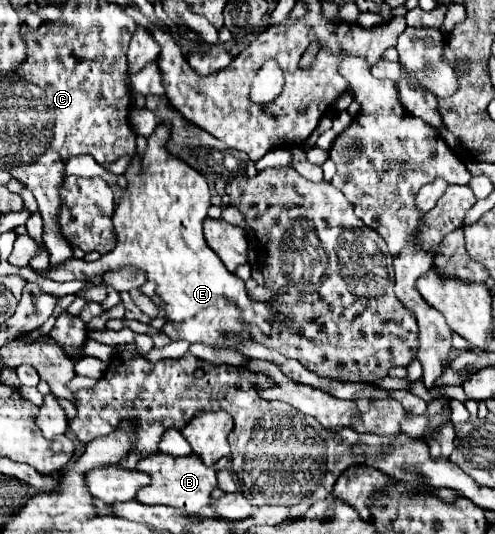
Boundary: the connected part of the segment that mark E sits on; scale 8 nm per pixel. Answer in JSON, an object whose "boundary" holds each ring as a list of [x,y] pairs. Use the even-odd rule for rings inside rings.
{"boundary":[[[157,125],[155,133],[147,139],[147,151],[143,157],[135,157],[125,177],[129,181],[119,201],[113,225],[117,233],[117,245],[111,253],[105,253],[97,261],[73,259],[61,267],[47,269],[45,275],[53,281],[87,281],[89,277],[103,277],[119,267],[135,267],[147,275],[147,281],[157,283],[159,307],[165,311],[163,333],[169,339],[185,339],[189,343],[207,343],[215,349],[237,351],[229,335],[241,341],[255,341],[247,331],[247,325],[259,327],[265,337],[271,335],[273,323],[283,323],[285,315],[273,311],[265,301],[255,301],[245,291],[245,283],[229,273],[221,259],[209,249],[203,237],[203,221],[211,207],[211,193],[207,181],[167,153],[165,143],[169,139],[167,125]]]}

